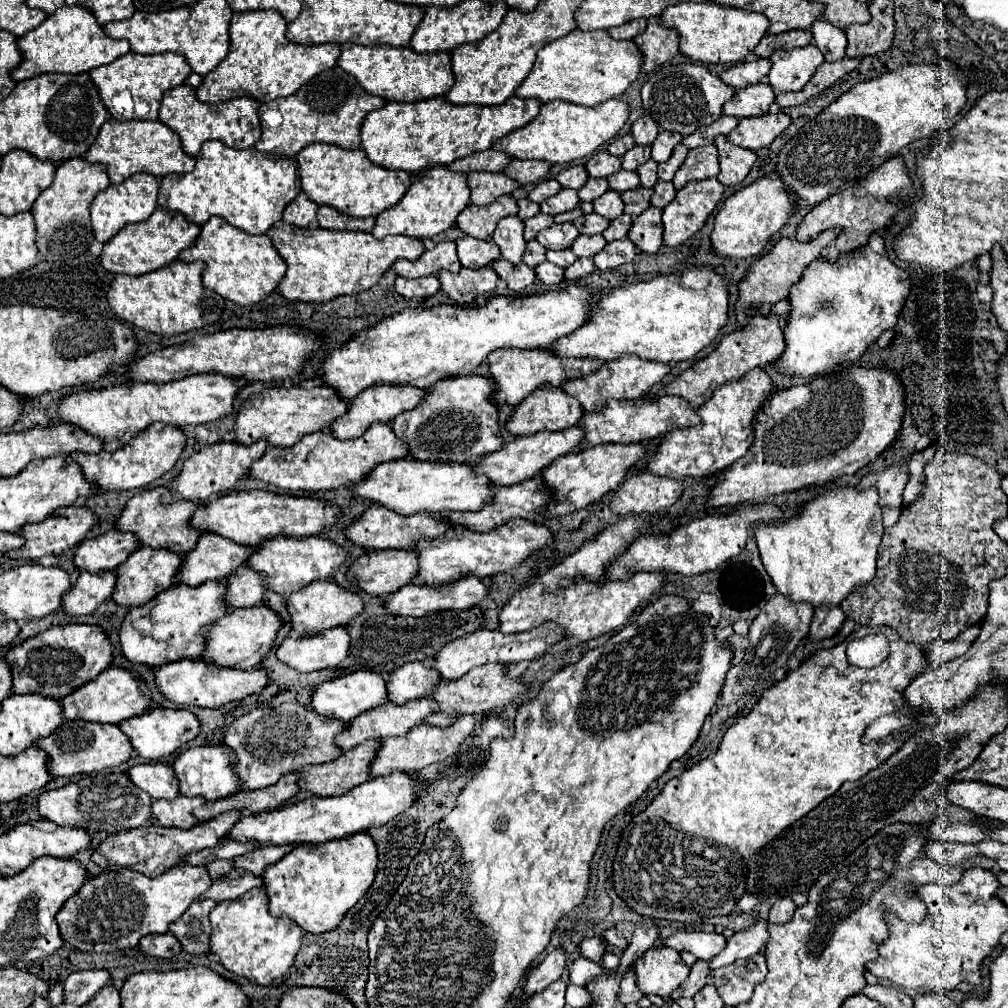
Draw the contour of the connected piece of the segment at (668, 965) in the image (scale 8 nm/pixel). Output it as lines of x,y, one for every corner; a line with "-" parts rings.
655,946
635,962
635,972
643,994
667,998
689,976
689,966
673,948

